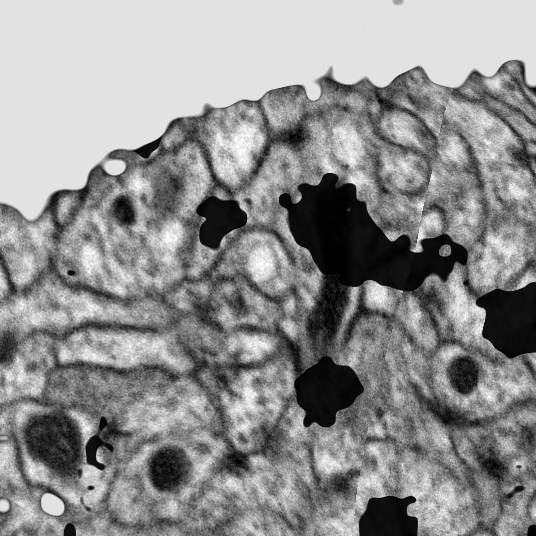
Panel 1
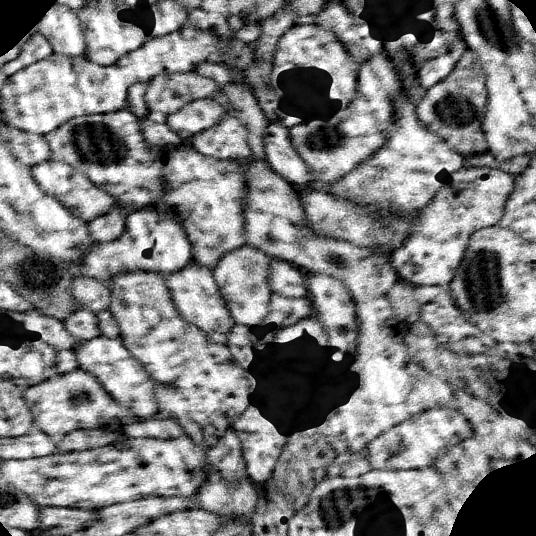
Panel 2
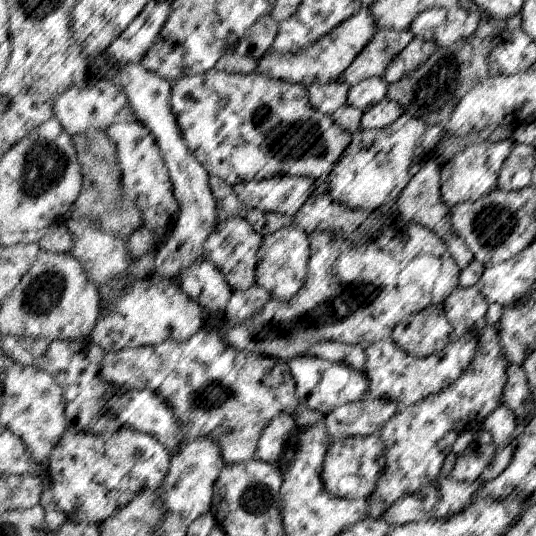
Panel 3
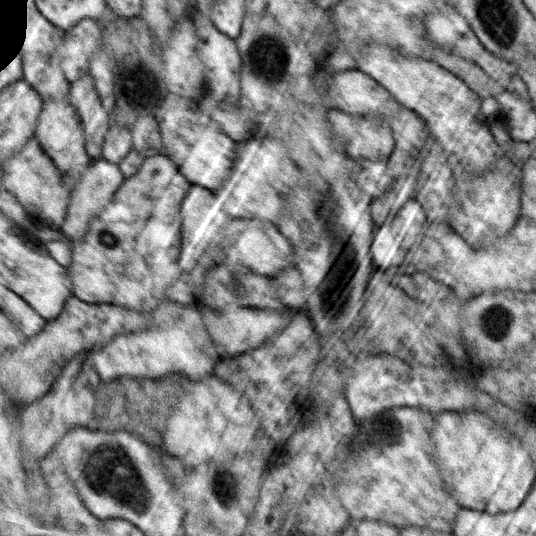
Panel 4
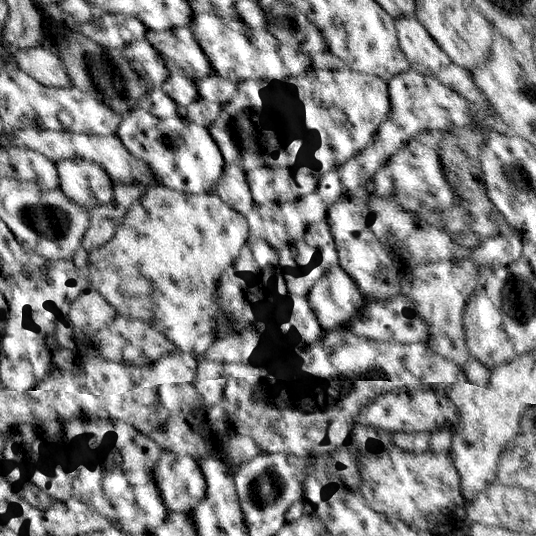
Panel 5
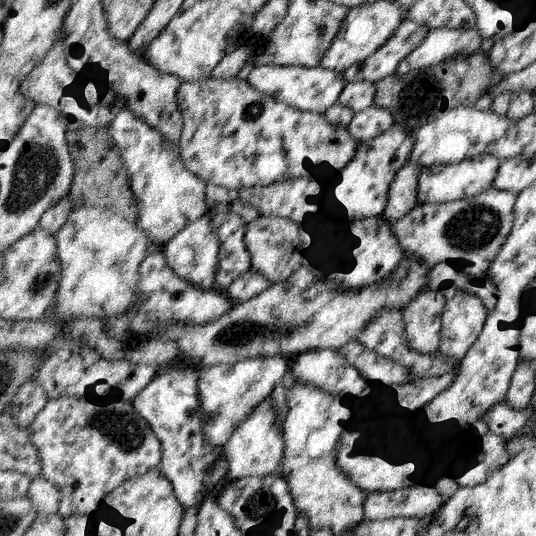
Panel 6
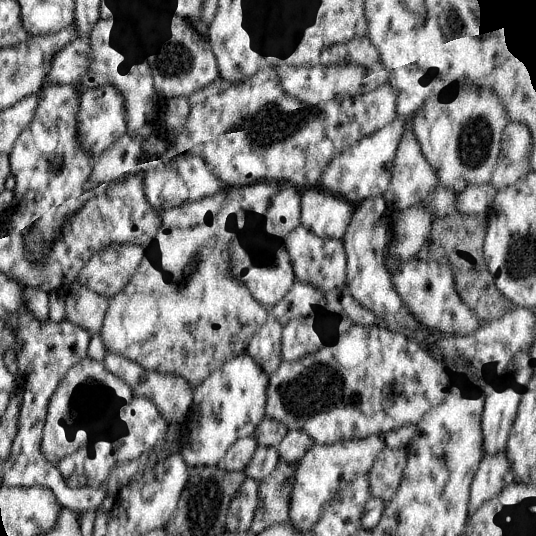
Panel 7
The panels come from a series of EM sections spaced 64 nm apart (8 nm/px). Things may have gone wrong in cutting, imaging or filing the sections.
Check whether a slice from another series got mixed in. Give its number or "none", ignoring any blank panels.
none

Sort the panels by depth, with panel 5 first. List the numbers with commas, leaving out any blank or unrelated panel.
5, 7, 3, 1, 4, 6, 2

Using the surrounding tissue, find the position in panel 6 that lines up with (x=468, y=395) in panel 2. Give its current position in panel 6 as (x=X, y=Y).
(x=22, y=334)

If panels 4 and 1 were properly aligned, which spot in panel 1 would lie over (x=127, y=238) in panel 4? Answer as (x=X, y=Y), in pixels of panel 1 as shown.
(x=140, y=221)

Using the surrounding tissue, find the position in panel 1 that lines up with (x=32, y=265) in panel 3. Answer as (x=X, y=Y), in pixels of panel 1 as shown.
(x=139, y=472)

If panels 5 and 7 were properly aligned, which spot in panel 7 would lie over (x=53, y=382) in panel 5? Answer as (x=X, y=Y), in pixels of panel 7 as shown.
(x=29, y=262)

